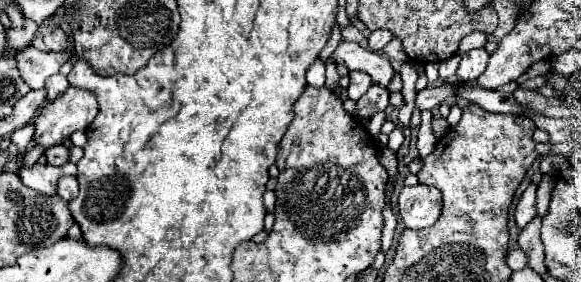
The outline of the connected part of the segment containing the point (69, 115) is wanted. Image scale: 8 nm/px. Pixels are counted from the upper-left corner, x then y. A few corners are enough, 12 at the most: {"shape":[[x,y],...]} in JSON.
{"shape":[[70,87],[42,107],[32,141],[44,151],[86,129],[96,97]]}

